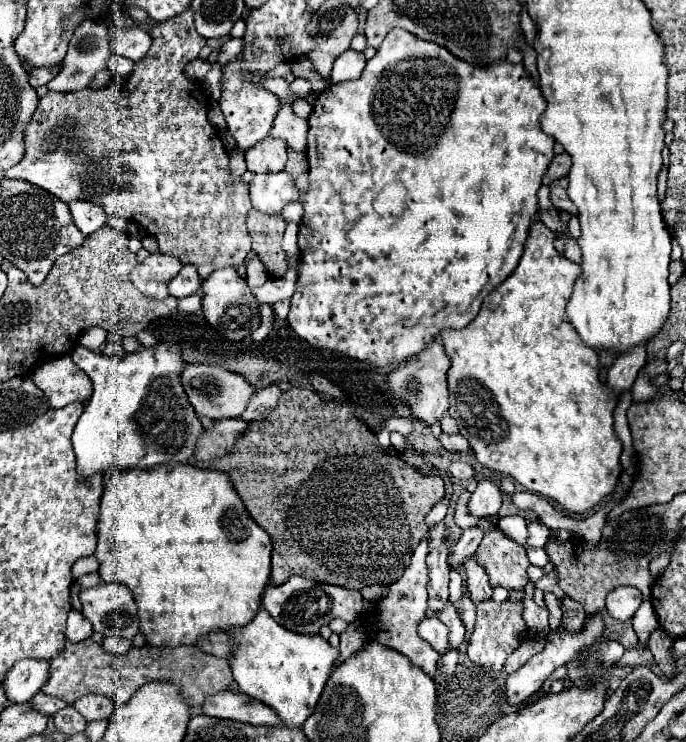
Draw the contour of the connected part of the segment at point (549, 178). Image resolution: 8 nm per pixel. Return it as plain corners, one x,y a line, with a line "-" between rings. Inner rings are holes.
567,152
555,156
553,162
549,164
545,176
543,176
543,184
549,186
551,182
555,182
555,180
567,176
567,174
569,174
569,168
571,168
571,156
567,156

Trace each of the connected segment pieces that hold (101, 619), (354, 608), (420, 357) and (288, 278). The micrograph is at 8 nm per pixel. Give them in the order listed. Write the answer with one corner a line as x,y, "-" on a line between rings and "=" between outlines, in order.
101,582
97,588
81,590
79,594
83,616
93,624
93,630
107,636
133,640
139,632
137,604
133,594
123,584
=
291,576
285,584
271,586
263,594
263,606
271,614
271,618
283,628
299,634
319,634
319,630
335,618
343,618
347,622
355,620
361,614
361,600
361,592
357,590
321,584
301,576
=
433,340
425,352
419,352
417,356
401,362
395,370
387,374
387,386
399,398
411,414
421,420
425,426
433,426
441,420
441,416
449,410
449,392
447,392
447,370
449,370
449,358
443,350
441,340
=
297,258
295,266
291,266
283,278
271,278
267,280
263,286
253,288
255,296
259,302
267,302
267,304
275,304
279,300
287,300
293,296
295,292
295,284
299,278
299,268
301,268
301,258

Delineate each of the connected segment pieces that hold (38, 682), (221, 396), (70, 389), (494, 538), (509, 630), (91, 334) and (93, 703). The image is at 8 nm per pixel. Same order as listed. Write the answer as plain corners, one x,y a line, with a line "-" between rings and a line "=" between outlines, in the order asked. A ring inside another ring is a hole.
23,660
17,662
1,682
5,696
11,702
27,702
29,696
37,694
45,680
49,678
45,660
=
185,364
181,372
181,384
189,396
191,406
195,408
195,414
207,416
213,420
237,418
245,410
251,394
255,392
255,388
243,376
211,364
=
69,354
39,364
33,370
31,380
47,394
49,404
85,404
93,392
89,376
73,364
=
497,528
495,532
485,534
477,556
481,556
481,564
485,564
491,586
519,590
529,582
525,572
529,566
525,548
501,534
=
509,598
501,604
497,604
495,600
483,600
477,604
477,624
475,624
475,632
469,638
469,646
467,646
467,656
479,664
485,670
491,672
499,672
507,660
507,656
521,646
521,638
529,632
525,620
523,620
523,602
511,602
=
89,328
89,330
85,330
85,332
81,334
79,344
83,344
83,346
85,346
85,348
89,348
89,350
97,350
97,348
101,348
101,344
105,342
105,336
107,336
107,332
105,332
105,330
=
97,694
83,696
73,706
87,720
87,724
97,722
97,720
109,720
111,714
115,712
115,704
109,702
107,696
97,696

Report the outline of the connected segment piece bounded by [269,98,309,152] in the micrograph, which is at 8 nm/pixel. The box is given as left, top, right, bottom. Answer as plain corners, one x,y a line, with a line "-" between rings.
281,98
279,114
273,122
273,128
271,128
269,136
285,140
295,152
303,152
307,148
307,132
309,132
307,128
309,128
307,120
299,118
293,112
293,100
291,98

